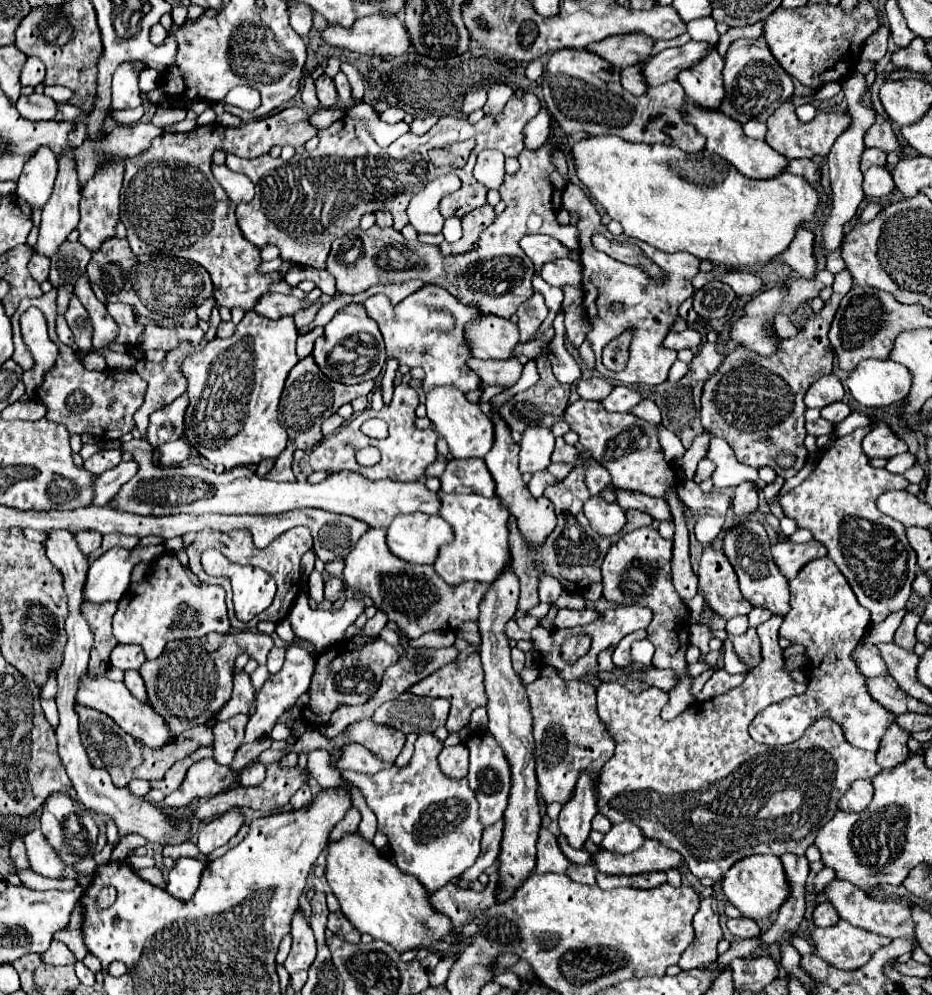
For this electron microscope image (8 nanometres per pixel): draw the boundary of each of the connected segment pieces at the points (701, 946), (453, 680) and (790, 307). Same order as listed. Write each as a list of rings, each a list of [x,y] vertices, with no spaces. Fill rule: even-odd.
[[[706,897],[700,901],[700,909],[692,919],[694,925],[694,941],[682,953],[678,967],[684,971],[702,969],[710,961],[716,961],[716,945],[722,939],[722,929],[718,925],[718,907],[714,897]]]
[[[472,653],[464,661],[456,659],[454,663],[444,665],[442,669],[428,675],[424,681],[414,683],[408,689],[408,693],[418,695],[418,697],[446,697],[446,699],[450,699],[452,707],[450,707],[450,715],[448,715],[448,721],[446,721],[448,733],[458,733],[458,731],[466,729],[468,721],[470,721],[470,713],[476,707],[488,703],[488,697],[486,697],[486,691],[484,691],[484,671],[482,671],[482,663],[480,663],[480,655]]]
[[[826,269],[826,271],[822,271],[816,279],[810,279],[810,281],[802,281],[802,279],[792,281],[792,283],[790,283],[790,289],[788,289],[788,287],[784,287],[784,289],[776,289],[776,287],[774,287],[774,289],[770,289],[770,291],[760,293],[756,299],[752,299],[752,301],[746,305],[744,317],[740,317],[740,319],[734,323],[734,327],[732,327],[732,339],[734,339],[738,345],[748,347],[750,351],[756,351],[756,353],[760,353],[760,355],[772,355],[772,353],[776,351],[776,339],[766,333],[764,325],[766,325],[766,323],[772,323],[774,317],[776,317],[776,313],[784,313],[784,315],[786,315],[786,313],[798,309],[800,303],[806,303],[808,297],[816,297],[826,285],[832,285],[832,283],[834,283],[834,275]]]

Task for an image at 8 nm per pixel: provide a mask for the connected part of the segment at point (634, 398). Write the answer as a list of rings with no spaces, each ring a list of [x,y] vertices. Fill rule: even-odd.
[[[616,385],[612,389],[612,393],[602,401],[604,409],[606,411],[620,411],[620,413],[626,413],[628,409],[632,409],[634,405],[638,405],[640,401],[640,393],[634,391],[634,389],[628,389],[624,385]]]

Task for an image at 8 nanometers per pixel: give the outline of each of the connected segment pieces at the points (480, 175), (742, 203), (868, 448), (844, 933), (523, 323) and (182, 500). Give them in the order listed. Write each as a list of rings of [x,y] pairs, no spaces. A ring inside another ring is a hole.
[[[486,149],[478,155],[474,177],[488,189],[498,189],[504,181],[504,155],[496,149]]]
[[[604,135],[586,137],[572,145],[570,161],[588,195],[624,227],[628,237],[644,241],[666,253],[686,251],[698,259],[710,259],[734,269],[766,265],[778,257],[778,253],[786,251],[796,229],[812,219],[812,213],[820,203],[818,193],[802,177],[782,173],[774,179],[754,181],[742,177],[742,173],[738,173],[730,163],[706,149],[688,155],[670,145],[628,143],[614,135]]]
[[[876,421],[874,429],[862,441],[862,447],[870,459],[892,459],[908,451],[906,443],[900,441],[884,421]]]
[[[840,919],[836,925],[820,929],[816,927],[810,933],[814,955],[822,957],[836,969],[858,969],[862,967],[876,949],[890,943],[888,937],[864,931]]]
[[[534,291],[534,295],[518,307],[516,315],[518,315],[518,319],[520,319],[520,321],[518,321],[520,341],[526,343],[526,341],[534,339],[538,327],[542,325],[542,321],[544,321],[546,315],[548,315],[548,307],[546,307],[546,303],[544,303],[542,293],[540,293],[540,291]]]
[[[132,439],[126,443],[126,449],[138,459],[138,473],[132,477],[116,497],[108,503],[114,509],[136,513],[136,515],[180,515],[180,513],[248,513],[248,515],[272,515],[284,513],[300,507],[322,509],[330,513],[340,513],[364,521],[370,527],[388,527],[390,521],[400,513],[422,511],[436,515],[440,501],[436,493],[428,491],[424,483],[402,483],[392,479],[370,481],[354,471],[340,471],[326,477],[320,483],[276,483],[260,479],[248,467],[230,469],[222,475],[202,467],[202,465],[182,465],[176,469],[160,469],[152,463],[152,447],[144,439]]]

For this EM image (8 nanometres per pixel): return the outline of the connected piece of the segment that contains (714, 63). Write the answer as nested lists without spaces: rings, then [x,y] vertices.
[[[716,49],[710,51],[698,65],[678,75],[678,83],[684,87],[686,97],[706,109],[718,109],[724,97],[724,83],[722,83],[722,67],[724,61]]]

